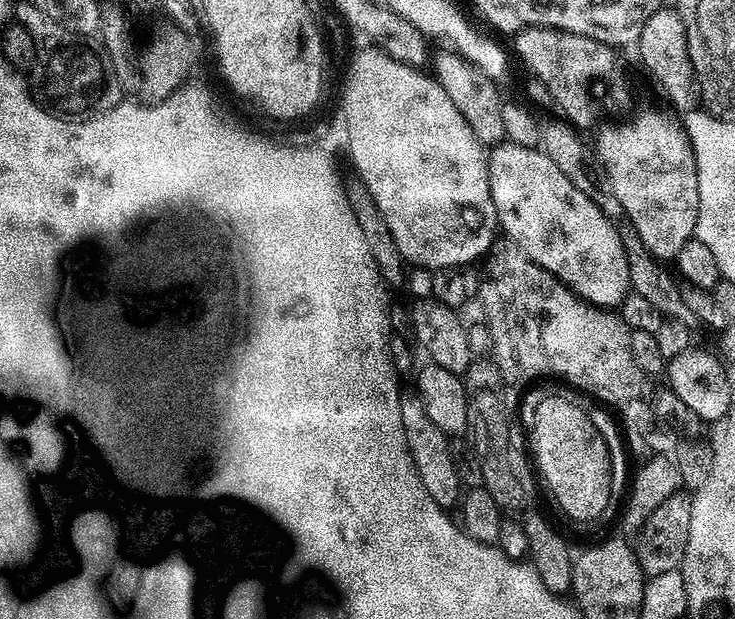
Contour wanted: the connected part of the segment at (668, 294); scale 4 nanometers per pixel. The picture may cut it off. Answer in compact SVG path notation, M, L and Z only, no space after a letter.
M557 118L557 120L550 121L549 124L545 123L542 128L542 151L548 155L550 162L554 162L554 166L558 166L558 170L562 170L562 174L566 174L566 178L570 178L570 182L574 182L574 186L578 190L582 190L582 194L586 194L586 198L590 198L594 202L594 206L598 206L598 210L602 210L602 214L606 214L608 220L619 222L616 224L616 229L622 238L622 250L626 250L626 266L630 266L629 289L642 294L642 298L647 298L664 317L673 318L678 322L691 321L693 317L690 310L686 310L686 302L682 302L677 277L671 271L668 273L664 269L667 267L655 256L652 256L650 250L646 250L642 238L638 238L638 230L634 230L634 226L625 218L618 198L614 198L614 194L606 187L601 173L590 155L589 145L587 148L583 138L579 135L583 136L571 123L565 122L563 119Z

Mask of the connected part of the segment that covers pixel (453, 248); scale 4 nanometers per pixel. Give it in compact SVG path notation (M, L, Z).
M376 46L368 47L353 58L344 80L342 112L349 131L346 149L352 155L355 175L370 190L370 198L394 234L394 246L409 265L439 270L479 261L498 236L485 145L474 138L474 130L466 126L466 118L458 114L458 106L450 102L435 76L394 59Z

